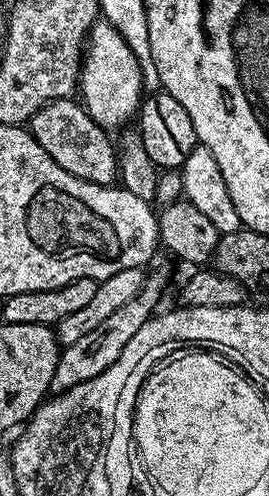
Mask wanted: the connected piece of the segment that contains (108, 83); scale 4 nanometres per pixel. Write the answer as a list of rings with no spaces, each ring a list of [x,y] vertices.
[[[98,20],[89,28],[89,36],[79,67],[79,98],[86,112],[106,131],[113,132],[116,126],[124,127],[129,117],[138,113],[143,101],[141,64],[131,48],[119,36],[112,24]]]

